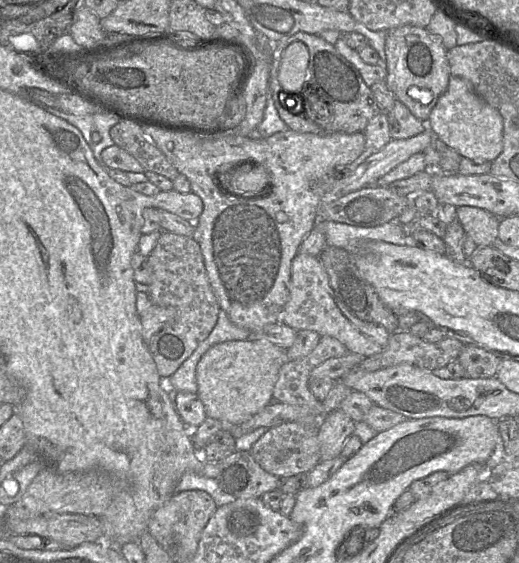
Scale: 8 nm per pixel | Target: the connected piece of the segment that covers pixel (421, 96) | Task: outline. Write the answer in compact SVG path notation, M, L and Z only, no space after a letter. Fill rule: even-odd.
M404 25L388 30L385 42L386 84L410 112L427 122L439 97L447 90L450 81L448 50L441 38L427 28Z

